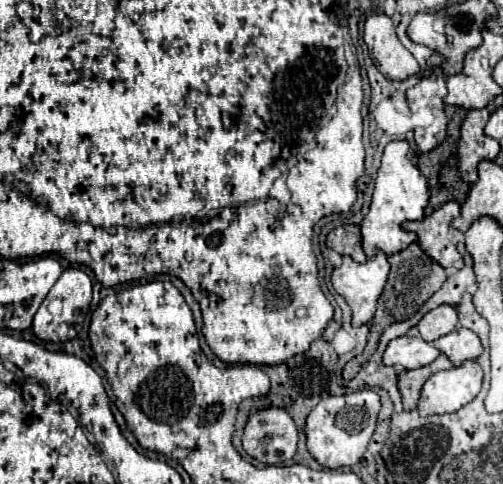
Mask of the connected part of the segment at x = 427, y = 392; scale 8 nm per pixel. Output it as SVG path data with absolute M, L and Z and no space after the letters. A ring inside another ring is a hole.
M465 361L449 371L439 371L425 381L417 411L421 417L455 413L475 399L481 383L483 369L477 361Z

